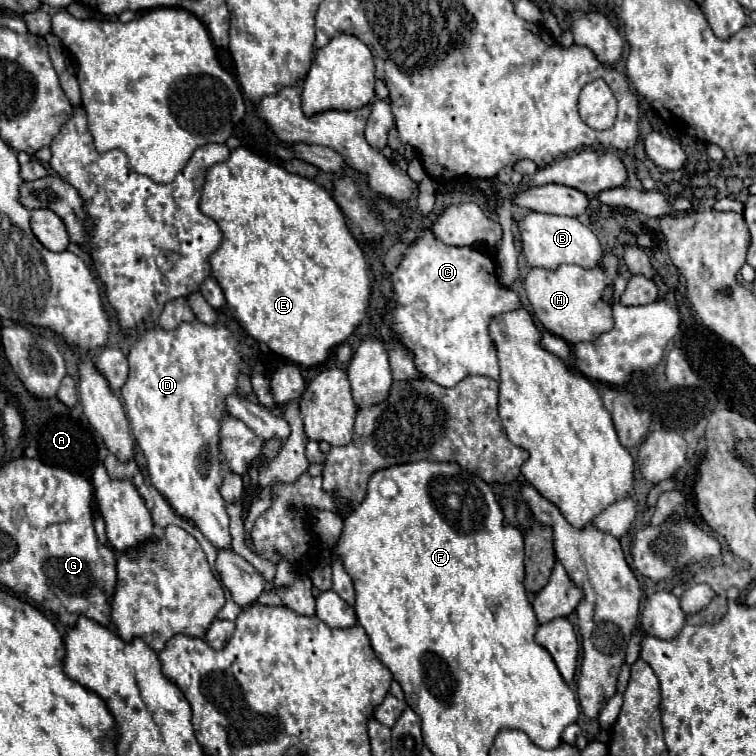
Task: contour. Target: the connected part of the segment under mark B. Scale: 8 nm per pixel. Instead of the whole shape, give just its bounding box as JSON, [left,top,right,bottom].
[517,214,603,270]

